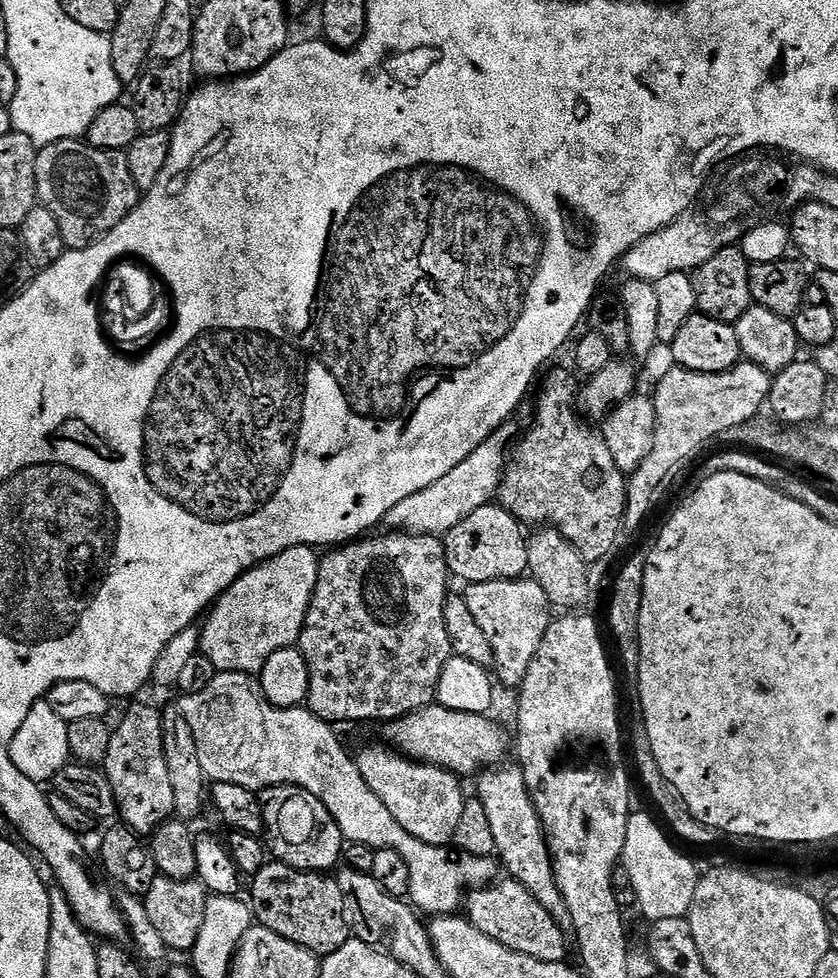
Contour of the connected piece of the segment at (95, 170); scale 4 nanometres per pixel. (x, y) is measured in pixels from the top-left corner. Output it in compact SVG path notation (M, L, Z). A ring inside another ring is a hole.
M80 140L45 144L36 153L36 198L57 222L65 249L87 248L114 230L135 210L141 195L119 155L89 148Z

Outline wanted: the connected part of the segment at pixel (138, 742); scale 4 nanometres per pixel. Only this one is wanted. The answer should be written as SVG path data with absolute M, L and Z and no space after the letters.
M136 704L121 718L120 725L111 729L111 733L110 746L106 750L102 771L108 777L113 790L119 819L124 819L121 820L123 827L130 828L137 834L151 834L169 819L175 810L174 791L170 786L169 771L166 768L161 709L151 708L148 704Z

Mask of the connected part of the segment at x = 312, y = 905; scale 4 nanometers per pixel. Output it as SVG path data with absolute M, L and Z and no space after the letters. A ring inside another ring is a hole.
M279 861L268 862L264 864L268 872L264 876L259 876L260 880L251 879L250 888L250 906L253 911L253 917L257 923L272 932L281 935L303 948L315 953L316 956L323 958L329 956L334 950L338 950L345 942L350 939L350 925L347 921L347 903L346 898L339 890L337 882L333 877L323 873L299 872L287 864ZM296 880L304 880L304 888L296 888Z

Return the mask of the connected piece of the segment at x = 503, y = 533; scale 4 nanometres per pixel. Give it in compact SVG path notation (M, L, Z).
M493 502L474 510L470 518L462 518L454 530L443 537L444 560L453 577L464 580L465 585L519 580L528 572L528 547L520 540L521 521L511 516L499 503Z

